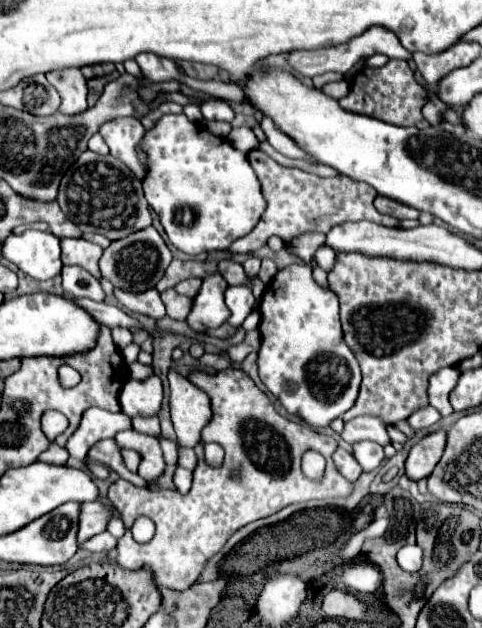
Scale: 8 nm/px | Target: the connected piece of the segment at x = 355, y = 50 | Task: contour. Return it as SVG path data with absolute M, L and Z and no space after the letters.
M371 27L365 33L361 33L359 37L353 37L351 41L331 47L331 49L319 49L319 51L293 51L289 55L289 63L293 69L297 69L301 75L305 77L317 77L323 75L327 71L335 71L335 73L347 73L357 61L361 61L363 57L375 55L375 53L383 53L389 59L411 59L411 53L397 41L397 37L393 37L393 33L389 29L381 29L381 27Z

